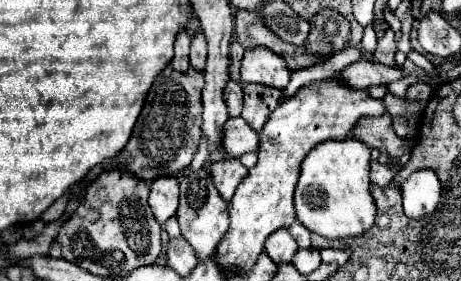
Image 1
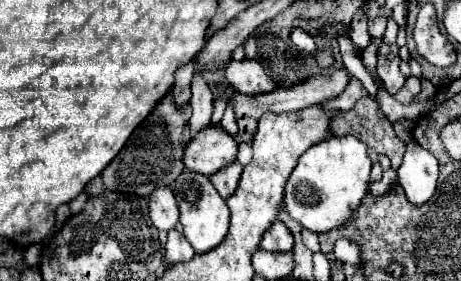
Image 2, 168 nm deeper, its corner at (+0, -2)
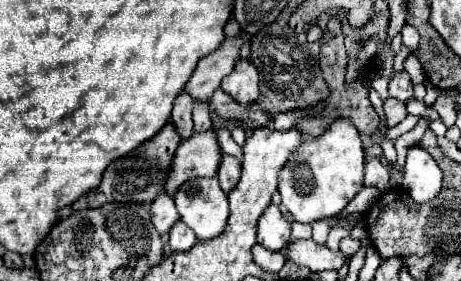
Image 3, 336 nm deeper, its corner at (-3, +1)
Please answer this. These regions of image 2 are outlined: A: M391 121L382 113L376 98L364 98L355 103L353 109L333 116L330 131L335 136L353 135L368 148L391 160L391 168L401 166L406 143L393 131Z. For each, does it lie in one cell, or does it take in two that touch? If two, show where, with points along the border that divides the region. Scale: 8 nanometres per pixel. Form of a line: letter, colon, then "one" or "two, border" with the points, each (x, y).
A: one

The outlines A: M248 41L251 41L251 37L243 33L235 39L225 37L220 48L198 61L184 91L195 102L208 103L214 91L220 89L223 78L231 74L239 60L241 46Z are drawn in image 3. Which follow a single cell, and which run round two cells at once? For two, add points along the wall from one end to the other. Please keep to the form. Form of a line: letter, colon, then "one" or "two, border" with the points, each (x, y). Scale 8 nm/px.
A: one

